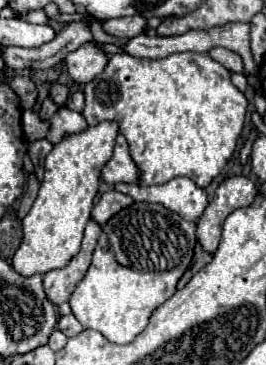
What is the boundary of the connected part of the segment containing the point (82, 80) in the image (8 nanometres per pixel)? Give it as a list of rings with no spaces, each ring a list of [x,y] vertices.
[[[89,42],[85,46],[81,46],[79,50],[71,52],[65,58],[67,64],[67,72],[69,76],[79,82],[79,84],[87,84],[91,82],[91,78],[95,78],[97,74],[103,72],[103,68],[107,66],[107,54],[103,54],[103,50],[95,44]]]

